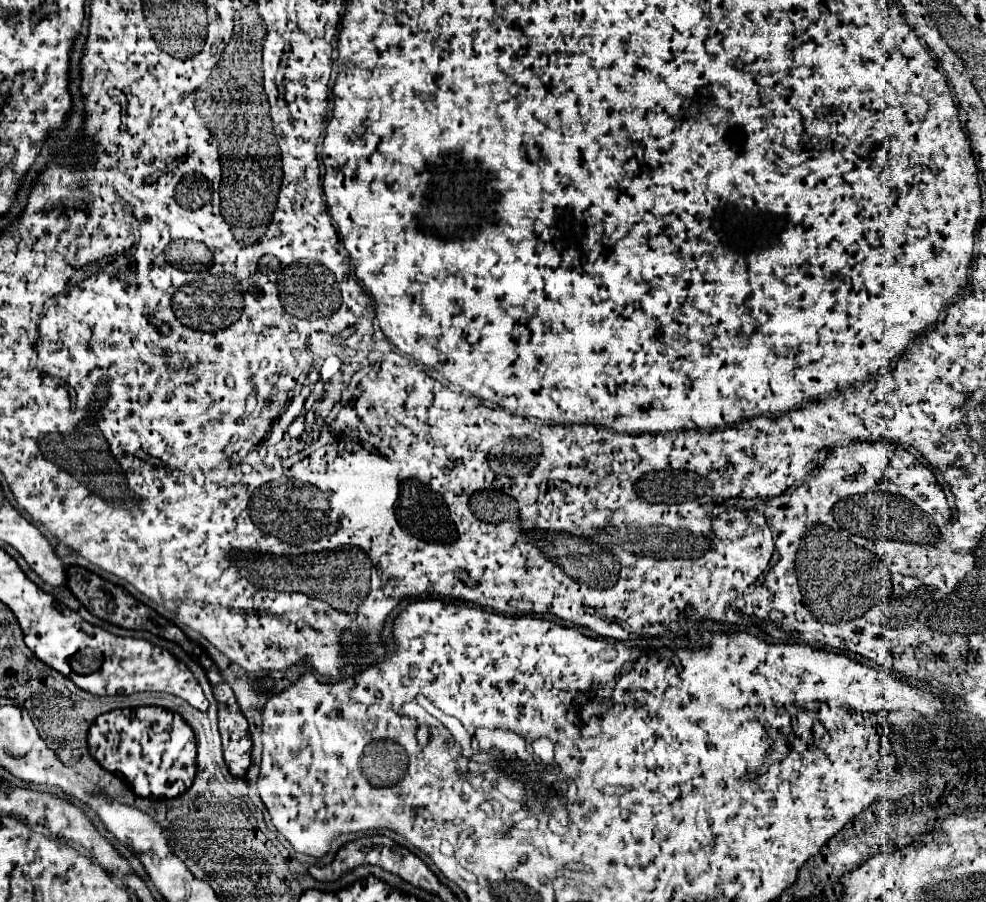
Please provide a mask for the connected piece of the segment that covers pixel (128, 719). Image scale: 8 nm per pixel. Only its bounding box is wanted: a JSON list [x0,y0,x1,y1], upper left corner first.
[88,707,196,799]

